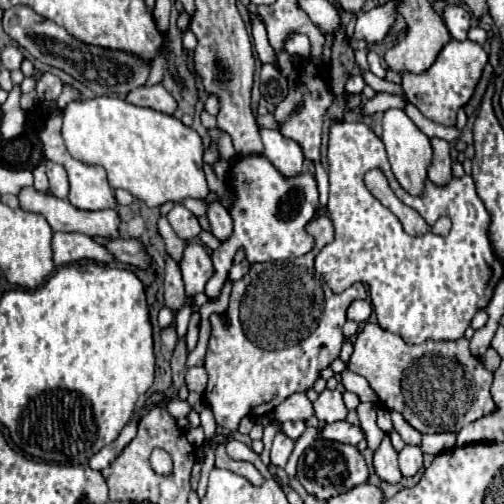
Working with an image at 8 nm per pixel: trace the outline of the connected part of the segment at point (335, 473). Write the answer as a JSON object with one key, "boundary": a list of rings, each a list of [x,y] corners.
{"boundary":[[[317,438],[301,456],[297,462],[297,480],[303,484],[303,488],[319,498],[319,500],[329,500],[333,496],[339,496],[359,484],[365,484],[369,478],[369,468],[363,458],[363,454],[349,444],[333,442],[333,440],[323,440]]]}

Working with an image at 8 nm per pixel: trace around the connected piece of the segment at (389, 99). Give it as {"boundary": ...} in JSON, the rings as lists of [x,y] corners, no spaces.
{"boundary":[[[377,94],[375,98],[367,100],[363,106],[363,114],[373,114],[373,112],[385,112],[389,108],[403,108],[405,100],[401,96],[389,96],[389,94]]]}

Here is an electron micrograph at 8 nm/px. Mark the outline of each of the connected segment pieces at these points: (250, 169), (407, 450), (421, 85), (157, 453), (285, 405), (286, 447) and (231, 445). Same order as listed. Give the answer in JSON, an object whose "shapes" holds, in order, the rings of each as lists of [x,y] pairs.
{"shapes":[[[[241,156],[227,174],[227,184],[235,190],[235,202],[231,208],[233,236],[213,252],[215,274],[205,286],[209,298],[217,298],[219,290],[227,280],[227,272],[233,266],[237,248],[245,248],[247,260],[253,262],[275,262],[297,258],[313,250],[313,238],[305,232],[305,224],[313,218],[319,206],[319,192],[315,178],[299,174],[295,178],[283,178],[265,156]]],[[[407,444],[401,452],[399,452],[399,468],[403,476],[413,476],[415,472],[419,472],[423,468],[423,452],[419,446],[415,444]]],[[[451,40],[437,56],[435,64],[421,72],[421,74],[411,74],[405,72],[403,74],[403,90],[405,96],[411,104],[415,104],[423,116],[427,116],[429,120],[437,122],[437,124],[445,124],[445,126],[455,126],[457,120],[457,112],[459,108],[463,108],[469,98],[475,92],[475,86],[483,74],[483,68],[487,64],[487,52],[483,50],[483,46],[471,42],[471,40]]],[[[153,450],[153,454],[151,454],[151,460],[153,460],[153,470],[155,472],[159,472],[159,474],[169,474],[171,472],[171,458],[169,458],[169,454],[165,454],[163,450]]],[[[293,394],[285,398],[277,408],[275,408],[275,420],[277,422],[287,422],[287,420],[311,420],[313,418],[313,404],[305,394]]],[[[279,432],[271,446],[271,464],[277,468],[285,468],[291,452],[293,452],[293,440],[289,440],[285,434]]],[[[229,438],[229,440],[225,442],[225,450],[227,450],[227,456],[231,456],[233,460],[249,460],[249,462],[257,464],[259,468],[265,468],[263,462],[261,462],[261,458],[259,458],[259,454],[255,454],[251,448],[247,448],[247,446],[245,446],[243,442],[239,442],[239,440]]]]}

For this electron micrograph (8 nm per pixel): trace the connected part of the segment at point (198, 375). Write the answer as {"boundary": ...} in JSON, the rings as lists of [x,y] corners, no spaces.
{"boundary":[[[195,366],[195,368],[189,368],[187,374],[185,374],[185,382],[189,386],[189,392],[205,392],[205,386],[207,386],[207,370],[203,366]]]}

